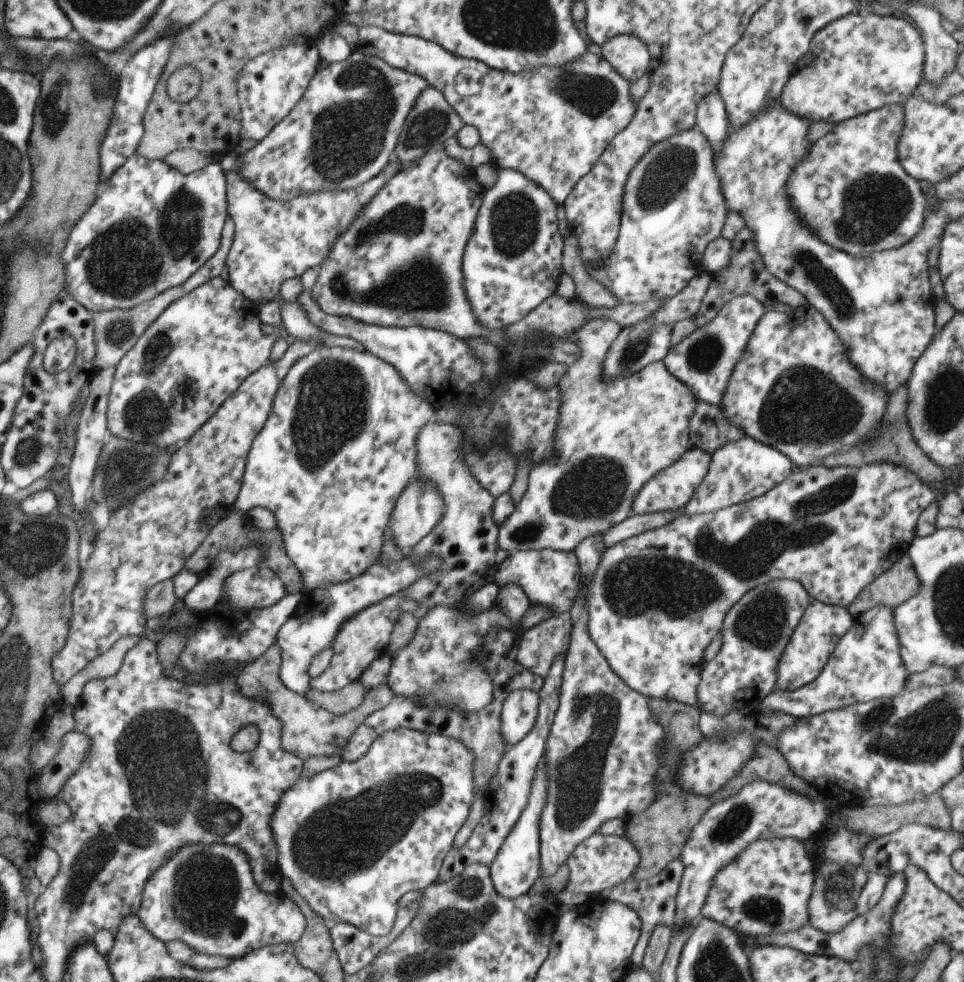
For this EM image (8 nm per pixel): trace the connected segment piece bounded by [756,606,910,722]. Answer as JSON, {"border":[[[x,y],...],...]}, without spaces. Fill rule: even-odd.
{"border":[[[874,607],[854,618],[854,624],[838,641],[816,680],[796,690],[770,693],[759,702],[756,713],[764,722],[772,713],[784,713],[799,720],[851,704],[892,698],[906,691],[905,680],[909,674],[899,653],[893,610],[890,607]]]}

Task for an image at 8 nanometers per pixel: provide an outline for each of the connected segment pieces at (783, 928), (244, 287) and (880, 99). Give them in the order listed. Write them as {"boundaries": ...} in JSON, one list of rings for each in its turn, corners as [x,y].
{"boundaries":[[[[794,837],[784,839],[760,839],[747,844],[740,854],[731,860],[712,881],[708,898],[702,907],[701,917],[711,918],[733,928],[741,936],[758,938],[777,932],[795,931],[809,922],[808,905],[813,891],[815,862],[810,860],[804,841]]],[[[238,152],[216,159],[226,172],[227,177],[227,216],[234,221],[235,233],[227,256],[228,276],[235,288],[251,297],[257,303],[270,302],[280,296],[280,285],[286,280],[302,276],[308,268],[317,269],[331,253],[332,245],[337,241],[353,220],[360,216],[364,207],[378,194],[378,191],[396,173],[408,168],[410,163],[390,161],[374,178],[350,190],[320,191],[309,195],[298,195],[289,201],[274,200],[247,181],[239,171],[241,158]]],[[[852,12],[842,18],[833,20],[826,26],[823,26],[812,38],[811,48],[800,61],[795,64],[794,70],[785,84],[778,100],[788,112],[795,113],[796,116],[803,117],[806,121],[825,120],[836,123],[866,114],[867,112],[888,106],[889,104],[897,104],[904,106],[905,102],[914,94],[917,88],[924,82],[923,66],[925,61],[925,46],[923,38],[910,21],[906,19],[896,18],[893,14],[885,14],[880,16],[877,13],[856,13]]]]}

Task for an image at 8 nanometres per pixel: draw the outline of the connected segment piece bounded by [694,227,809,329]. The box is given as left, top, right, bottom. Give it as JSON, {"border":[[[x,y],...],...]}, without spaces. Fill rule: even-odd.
{"border":[[[744,227],[738,232],[736,238],[731,240],[731,243],[733,251],[730,264],[721,273],[717,275],[711,274],[712,282],[702,299],[700,310],[694,317],[698,329],[712,322],[717,312],[724,306],[724,303],[737,296],[750,295],[756,297],[756,300],[759,300],[764,305],[766,311],[773,310],[777,304],[789,304],[794,309],[805,307],[809,304],[801,292],[788,286],[771,272],[768,272],[764,261],[761,259],[761,254],[757,251],[751,228]]]}

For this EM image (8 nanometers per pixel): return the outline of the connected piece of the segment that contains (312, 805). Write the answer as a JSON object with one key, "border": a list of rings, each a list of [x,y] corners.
{"border":[[[406,727],[387,730],[374,740],[365,755],[357,761],[341,761],[334,768],[329,768],[309,777],[300,777],[280,798],[271,818],[271,831],[278,851],[278,864],[283,878],[288,879],[298,894],[306,900],[310,908],[317,912],[330,925],[345,922],[361,928],[368,934],[382,936],[393,927],[398,902],[401,896],[412,891],[423,891],[439,878],[439,872],[448,851],[453,847],[456,833],[466,822],[475,792],[473,779],[475,756],[460,739],[447,737],[440,733],[429,733]]]}

